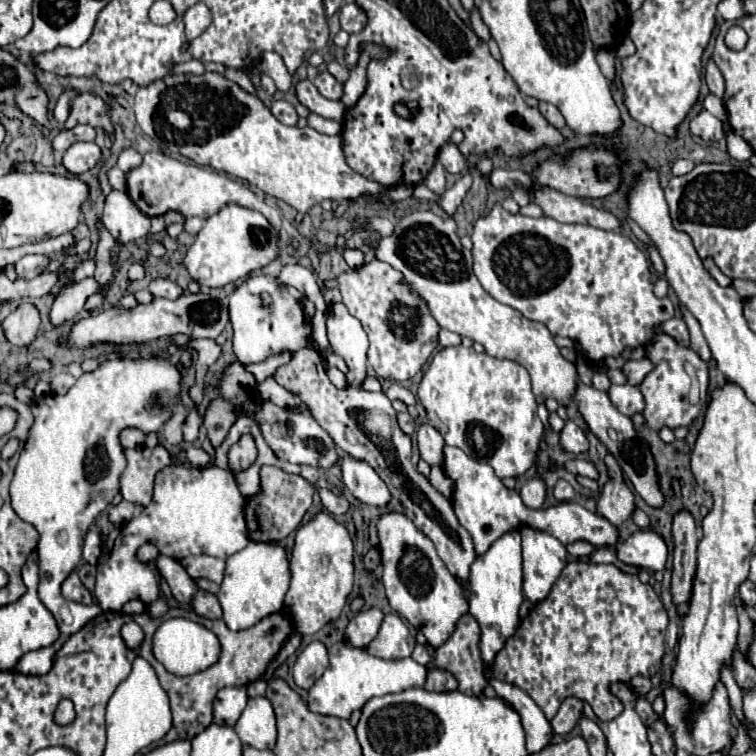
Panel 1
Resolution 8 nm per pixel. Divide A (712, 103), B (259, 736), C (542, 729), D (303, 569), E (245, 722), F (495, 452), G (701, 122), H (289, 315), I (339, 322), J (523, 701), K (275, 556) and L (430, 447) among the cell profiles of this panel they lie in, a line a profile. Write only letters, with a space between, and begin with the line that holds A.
A
B E
C J
D
F
G
H
I
K
L

